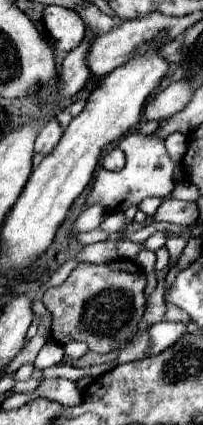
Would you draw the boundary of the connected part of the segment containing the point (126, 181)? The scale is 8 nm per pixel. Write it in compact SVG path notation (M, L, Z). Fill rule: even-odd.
M133 131L129 135L125 135L121 139L121 151L125 153L125 167L119 171L119 173L113 173L113 171L105 171L105 169L99 169L97 177L95 177L95 183L93 183L93 189L85 201L85 207L91 207L91 205L103 205L109 213L121 213L121 211L127 211L131 205L139 205L145 197L167 197L171 191L173 191L173 167L177 167L177 163L173 165L171 157L167 155L167 149L165 149L165 141L159 139L159 137L143 137L141 133Z

